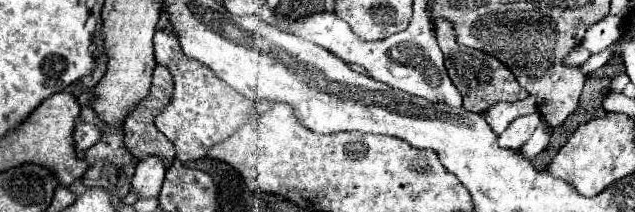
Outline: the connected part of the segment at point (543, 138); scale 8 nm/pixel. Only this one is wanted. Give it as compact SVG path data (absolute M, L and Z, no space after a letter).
M541 122L539 128L535 130L535 134L533 134L521 148L517 148L517 152L519 152L519 154L525 154L527 158L535 158L541 150L547 148L549 136L551 136L551 128L549 128L545 122Z

